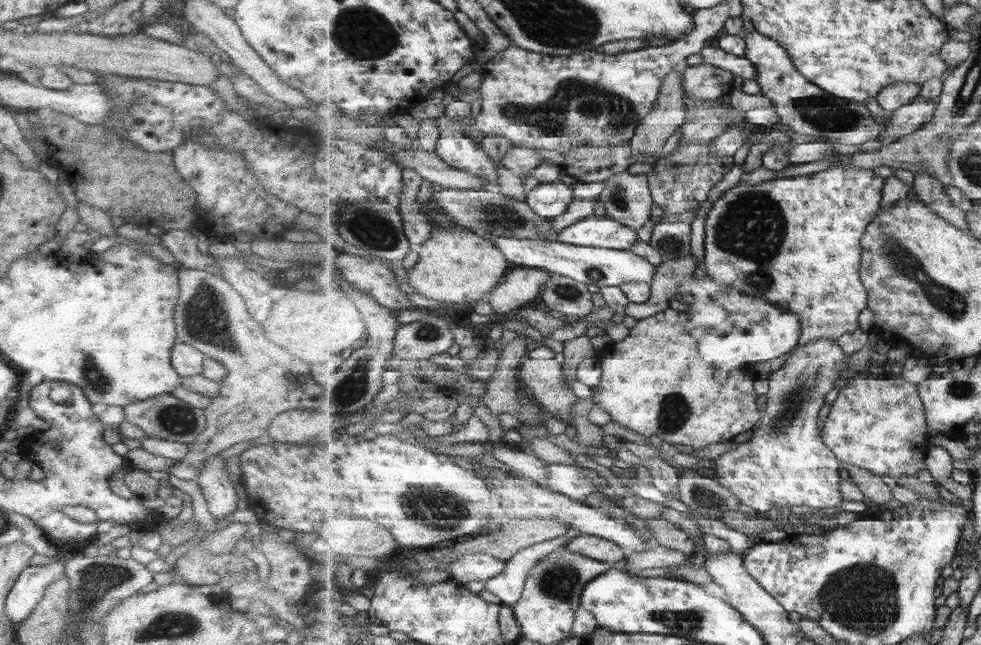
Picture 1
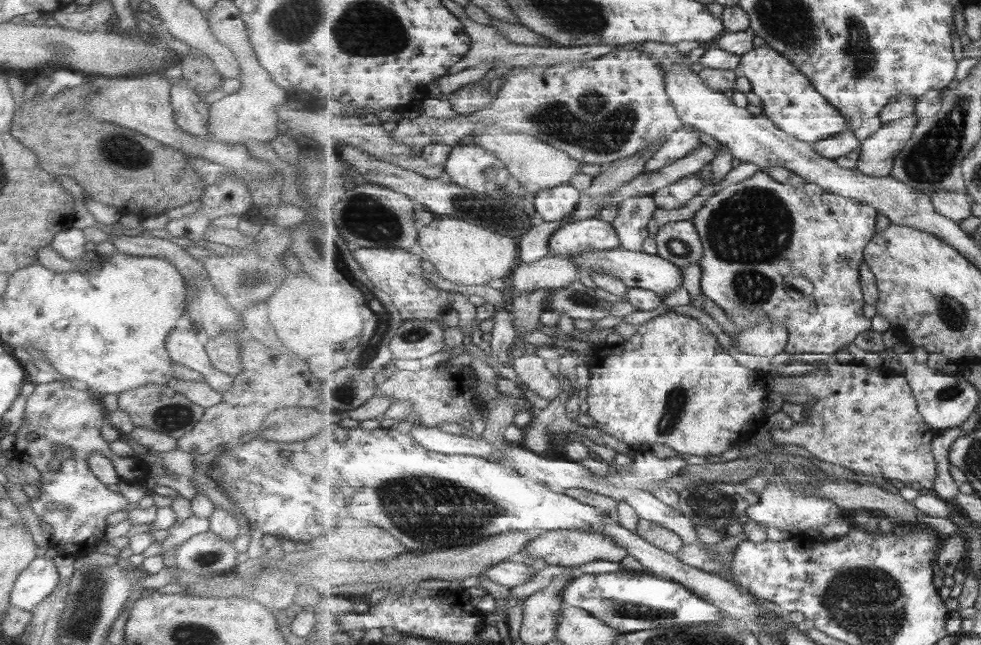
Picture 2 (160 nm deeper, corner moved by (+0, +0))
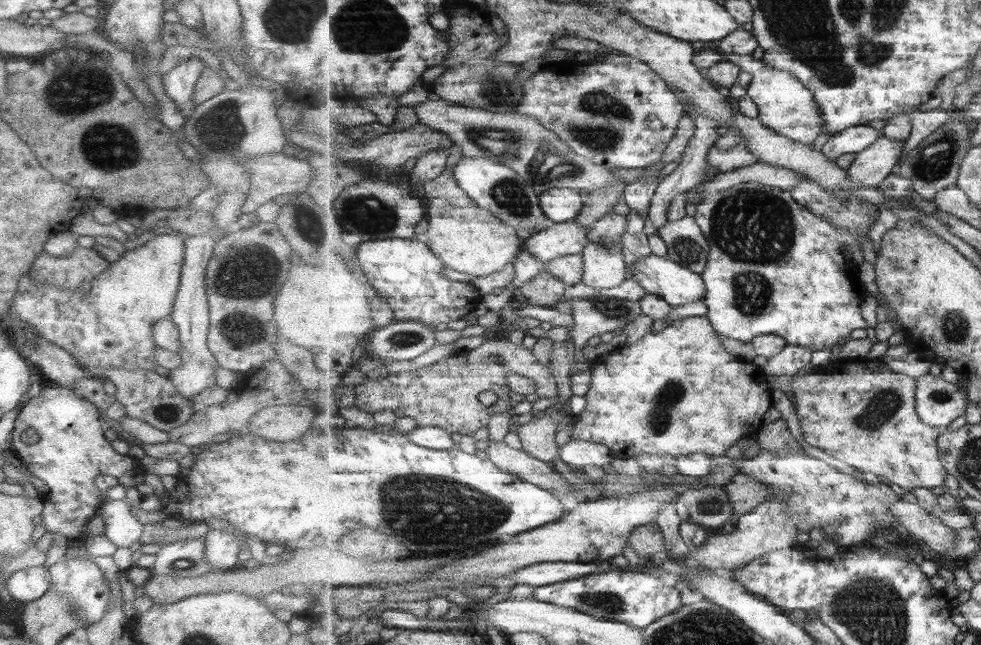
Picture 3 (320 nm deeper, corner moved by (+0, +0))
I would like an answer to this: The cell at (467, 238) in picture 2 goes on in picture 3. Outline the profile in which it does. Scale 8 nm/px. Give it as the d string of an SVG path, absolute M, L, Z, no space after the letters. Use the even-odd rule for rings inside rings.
M454 144L450 150L447 170L435 180L423 184L428 221L426 233L429 237L426 244L449 268L475 277L486 277L503 270L509 263L513 264L523 251L525 240L489 209L478 205L465 194L454 171L455 165L463 159L461 147Z

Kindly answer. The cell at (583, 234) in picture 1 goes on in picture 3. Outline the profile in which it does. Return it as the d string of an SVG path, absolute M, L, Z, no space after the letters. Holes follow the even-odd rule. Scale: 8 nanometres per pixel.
M576 221L555 223L525 240L525 247L543 263L585 252L589 244L589 229Z

